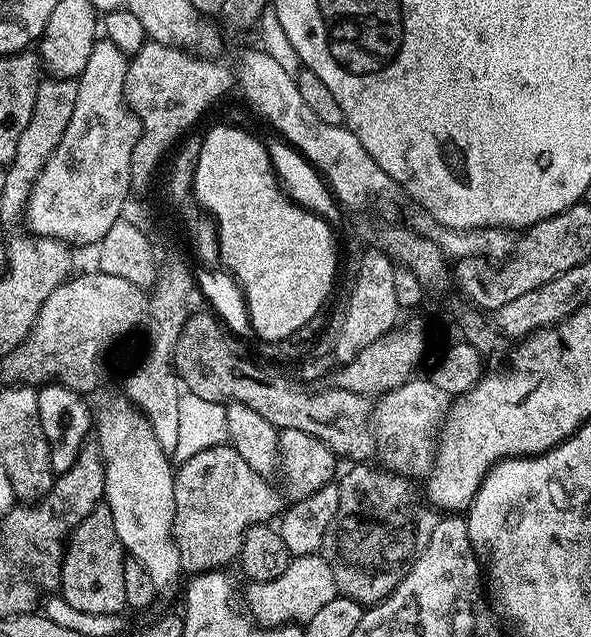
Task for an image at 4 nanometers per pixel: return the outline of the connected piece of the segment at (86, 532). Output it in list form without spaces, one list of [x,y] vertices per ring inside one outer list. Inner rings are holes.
[[[100,502],[92,510],[92,514],[88,514],[88,518],[84,518],[80,522],[80,526],[76,526],[76,530],[70,533],[69,540],[65,541],[64,551],[62,554],[62,583],[60,585],[60,594],[68,602],[68,606],[72,606],[75,610],[84,610],[84,614],[119,614],[126,608],[126,595],[124,594],[124,566],[128,559],[127,553],[122,547],[120,538],[116,534],[116,526],[112,526],[112,510],[108,510],[108,506],[104,502]]]

